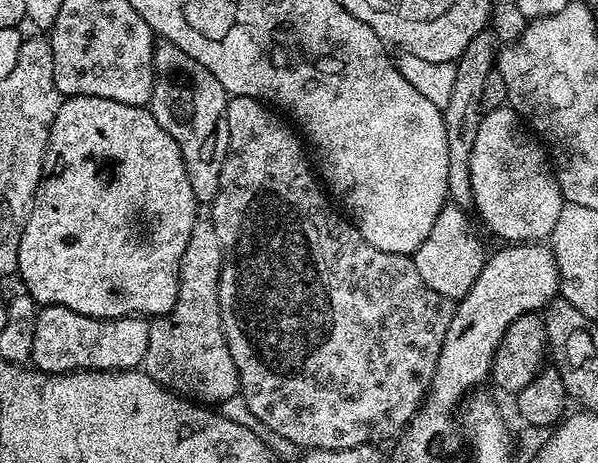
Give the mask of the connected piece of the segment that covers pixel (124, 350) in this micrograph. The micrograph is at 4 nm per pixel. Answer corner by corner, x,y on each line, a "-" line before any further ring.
46,306
37,313
34,324
34,348
31,365
46,374
68,374
71,370
134,370
146,356
146,340
150,340
148,322
143,317
91,318
61,306

